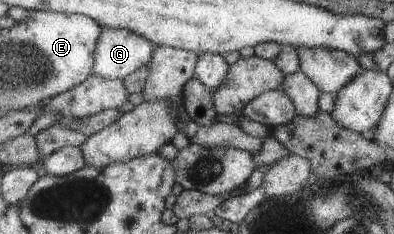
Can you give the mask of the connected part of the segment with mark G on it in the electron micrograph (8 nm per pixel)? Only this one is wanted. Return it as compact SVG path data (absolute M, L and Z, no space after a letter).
M103 27L102 36L98 40L95 51L93 74L106 79L124 79L142 66L149 65L154 57L157 45L143 35L135 34L130 30L112 29Z

